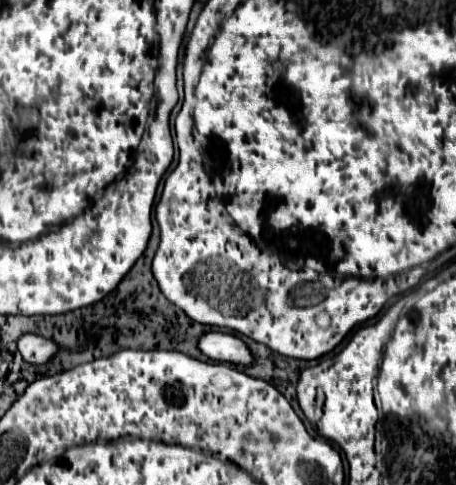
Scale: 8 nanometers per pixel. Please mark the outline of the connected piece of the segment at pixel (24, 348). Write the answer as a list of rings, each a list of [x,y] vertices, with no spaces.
[[[21,335],[19,339],[19,353],[23,359],[31,365],[43,365],[55,357],[59,351],[59,345],[47,337],[41,335]]]

